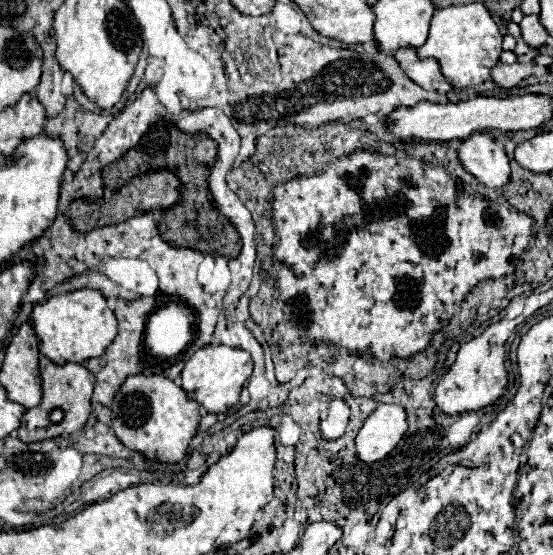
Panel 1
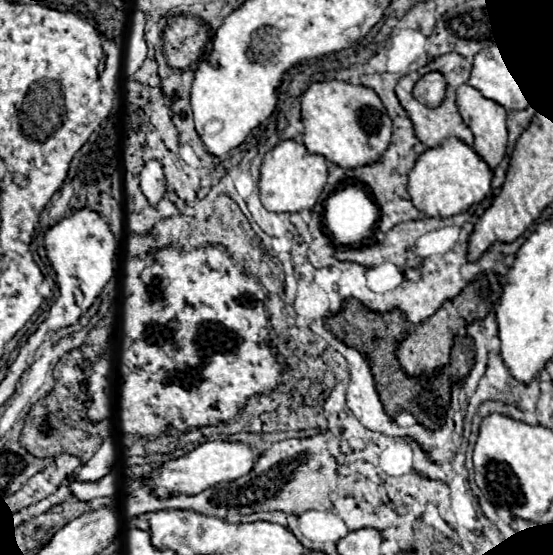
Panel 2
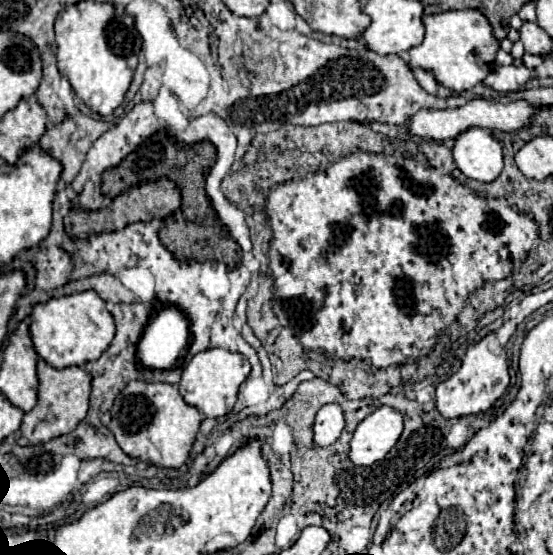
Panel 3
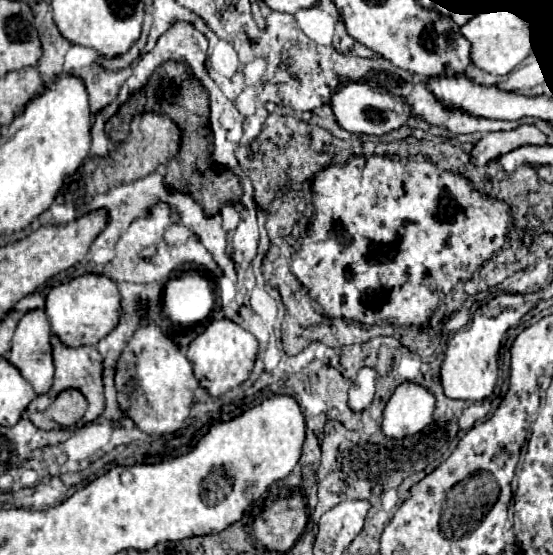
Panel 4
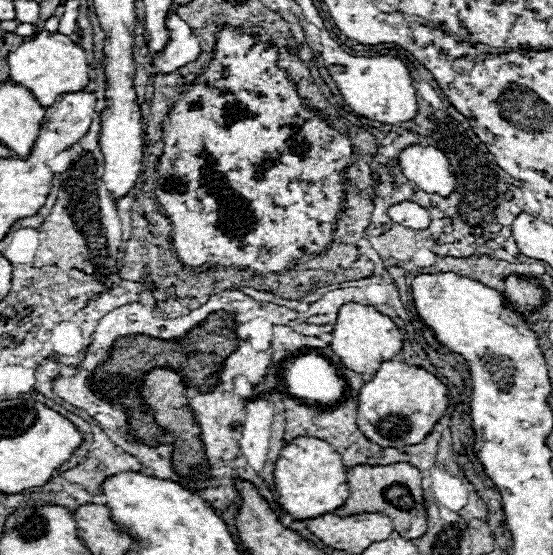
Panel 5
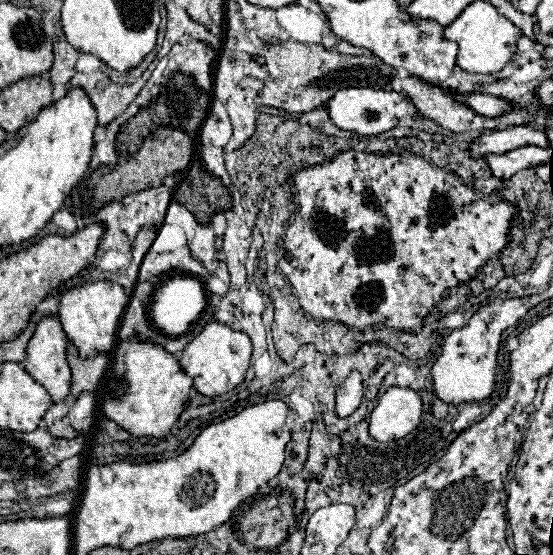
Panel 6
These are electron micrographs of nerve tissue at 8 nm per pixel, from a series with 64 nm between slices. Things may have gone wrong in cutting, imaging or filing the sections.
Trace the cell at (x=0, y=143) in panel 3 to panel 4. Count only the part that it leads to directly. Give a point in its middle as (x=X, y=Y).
(x=7, y=98)

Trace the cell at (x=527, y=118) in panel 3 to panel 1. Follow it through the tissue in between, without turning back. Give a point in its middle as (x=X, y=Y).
(x=428, y=122)

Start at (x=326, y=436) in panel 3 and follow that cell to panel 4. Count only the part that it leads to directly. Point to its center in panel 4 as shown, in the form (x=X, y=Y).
(x=361, y=394)

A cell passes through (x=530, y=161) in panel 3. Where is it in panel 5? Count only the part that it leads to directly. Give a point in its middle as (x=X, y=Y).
(x=160, y=0)

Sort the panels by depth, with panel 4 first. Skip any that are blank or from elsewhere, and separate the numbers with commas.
4, 6, 2, 5, 1, 3

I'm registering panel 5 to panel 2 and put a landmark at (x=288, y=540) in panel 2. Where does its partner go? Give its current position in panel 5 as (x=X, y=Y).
(x=23, y=204)

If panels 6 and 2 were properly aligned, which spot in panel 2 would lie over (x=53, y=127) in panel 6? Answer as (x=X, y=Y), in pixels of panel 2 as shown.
(x=539, y=350)

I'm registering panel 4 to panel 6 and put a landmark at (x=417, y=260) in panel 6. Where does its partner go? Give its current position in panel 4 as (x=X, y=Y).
(x=423, y=261)

